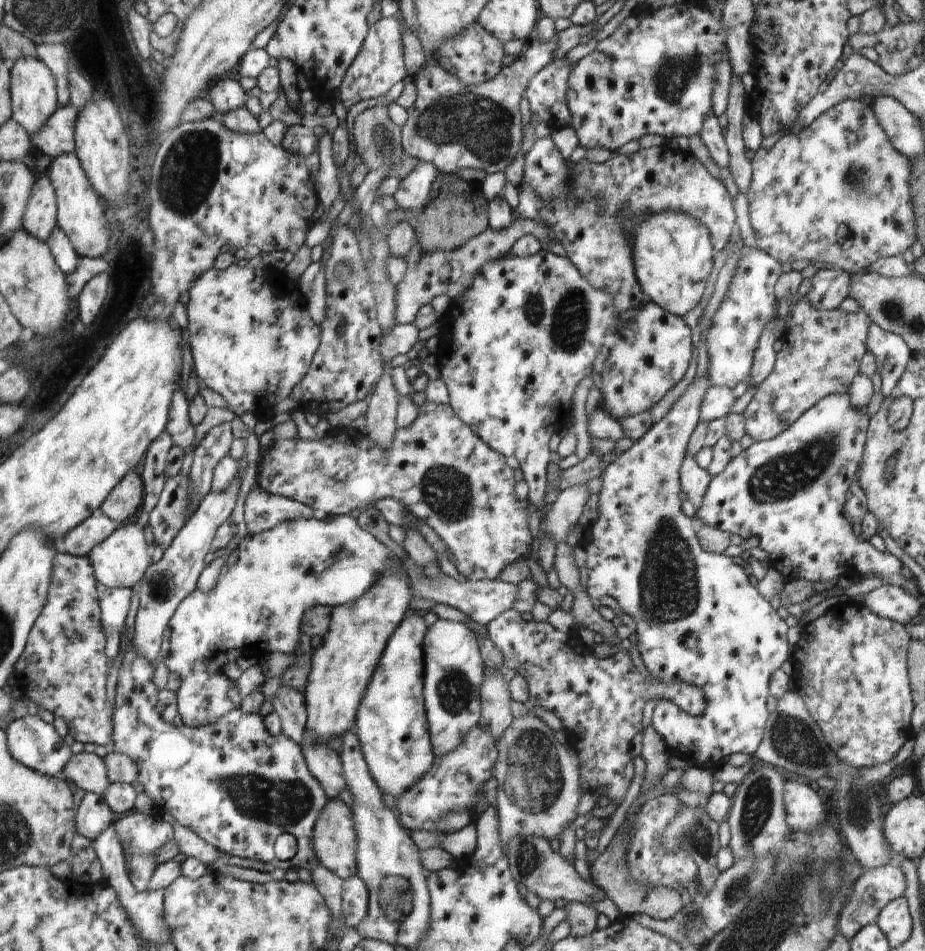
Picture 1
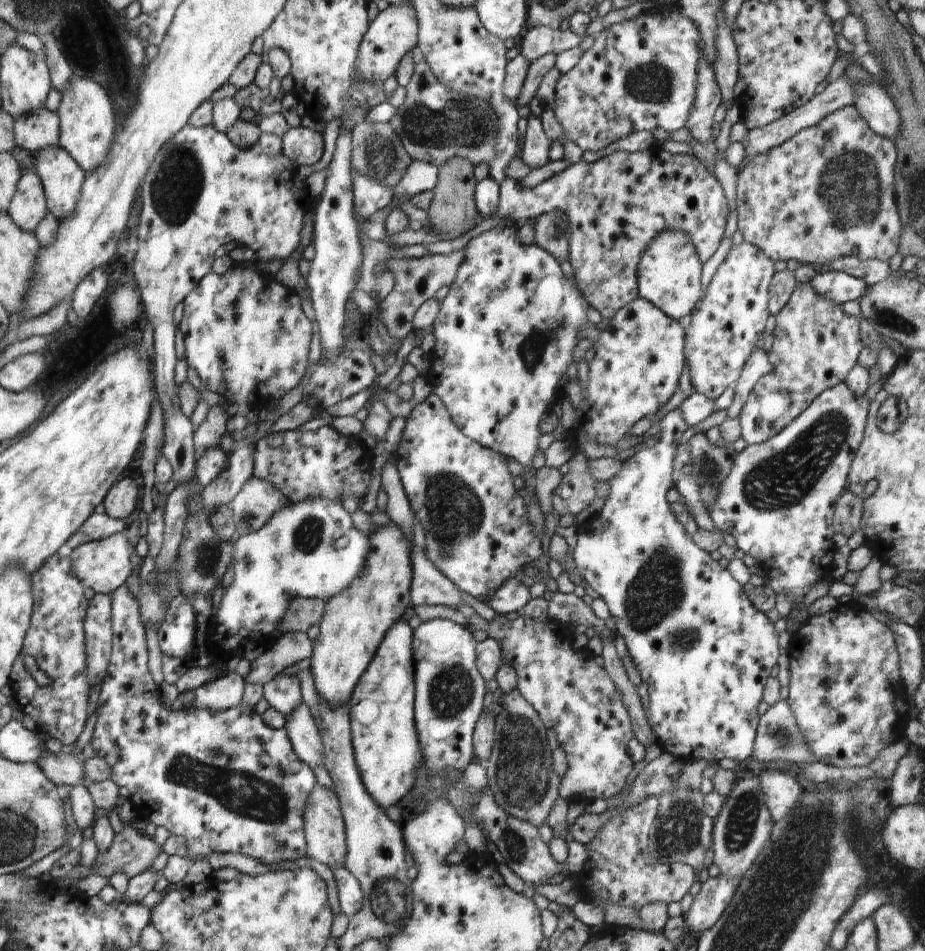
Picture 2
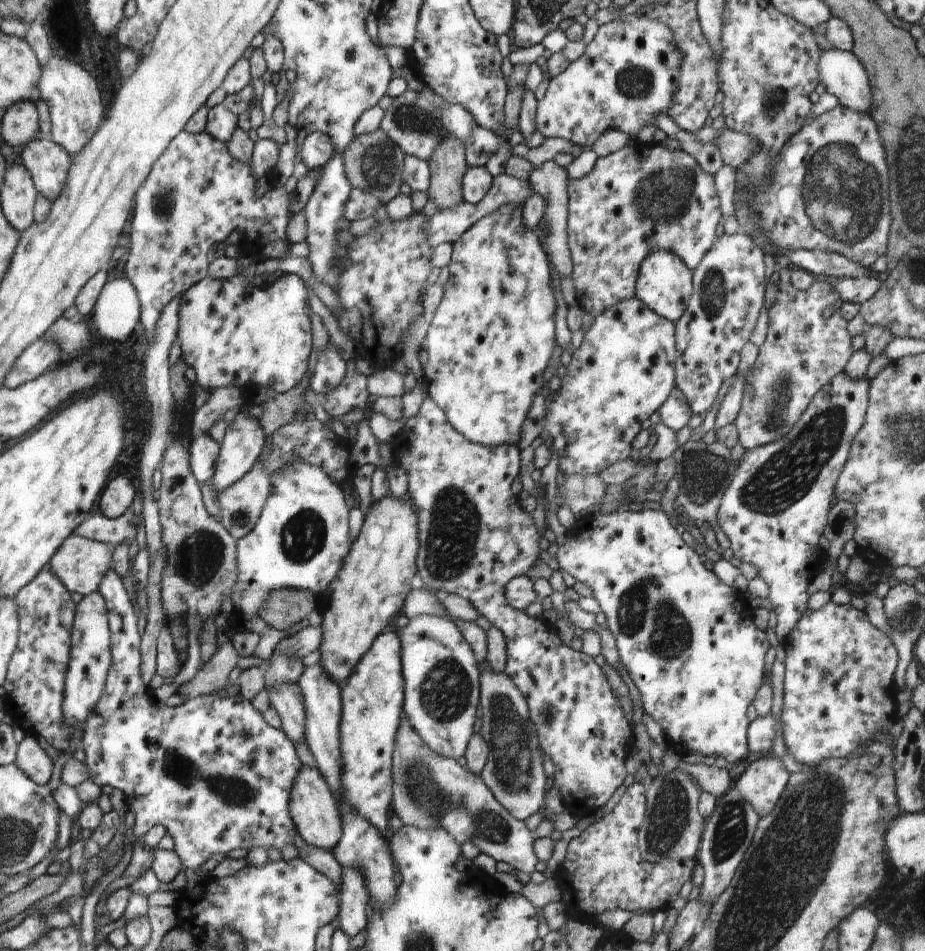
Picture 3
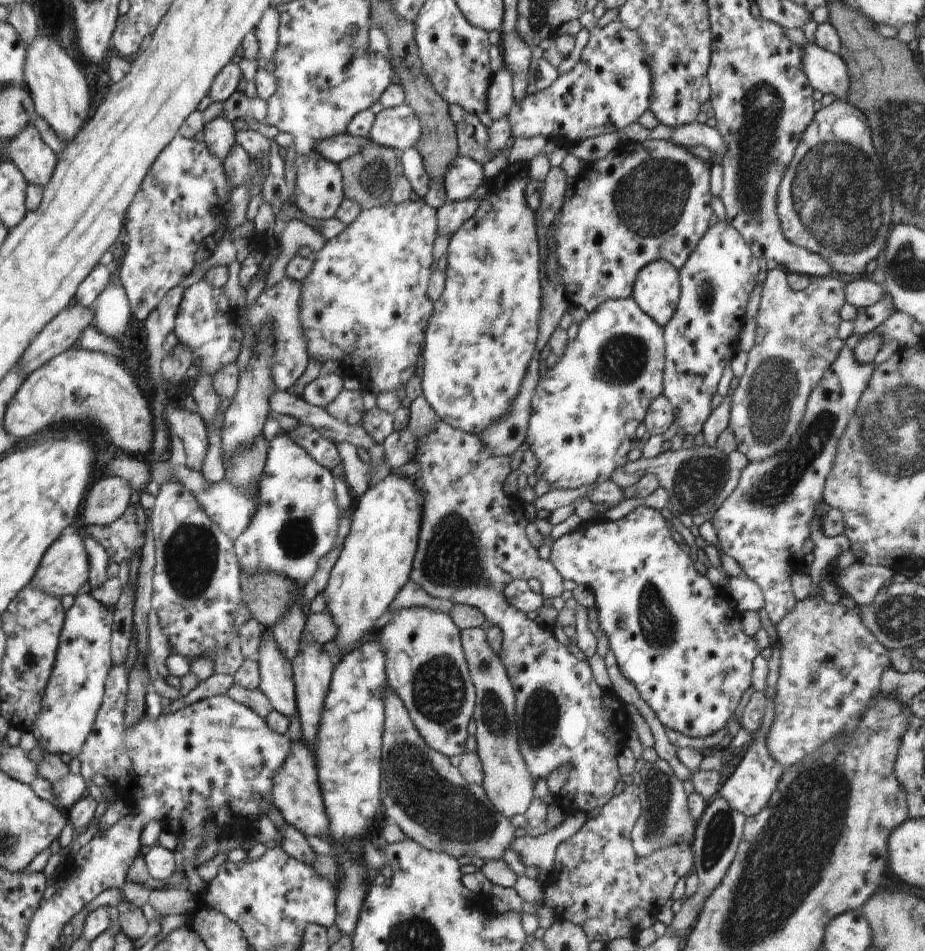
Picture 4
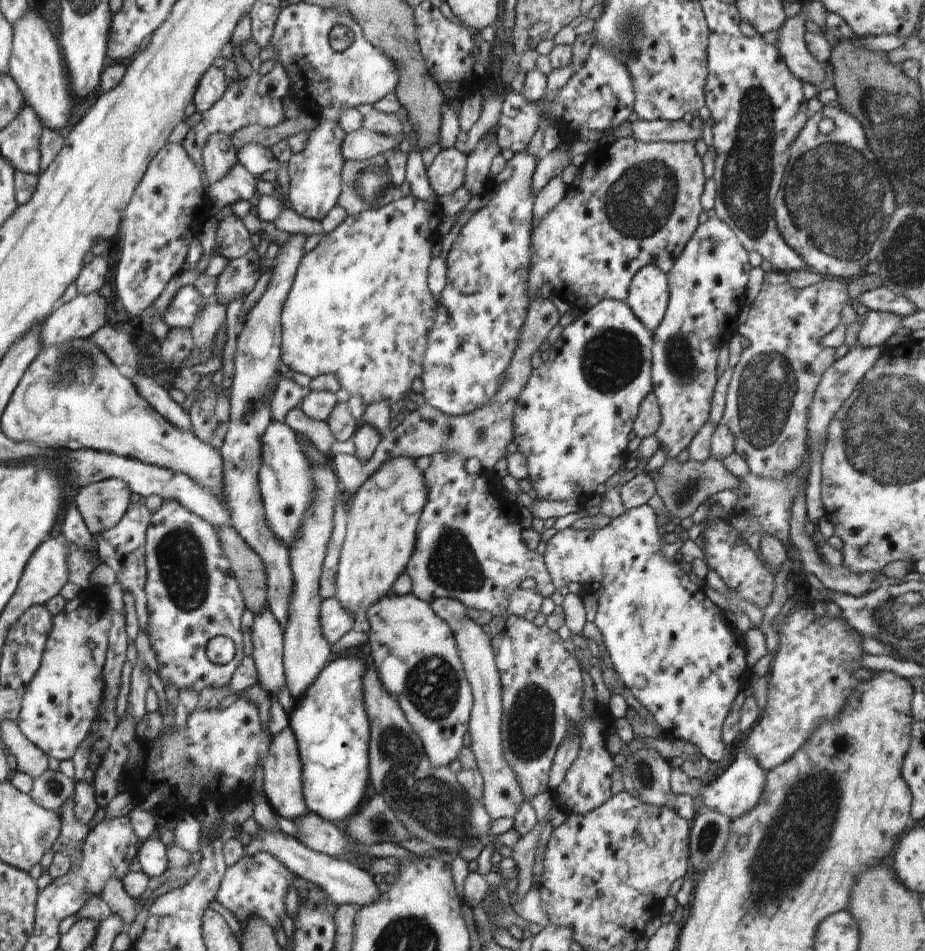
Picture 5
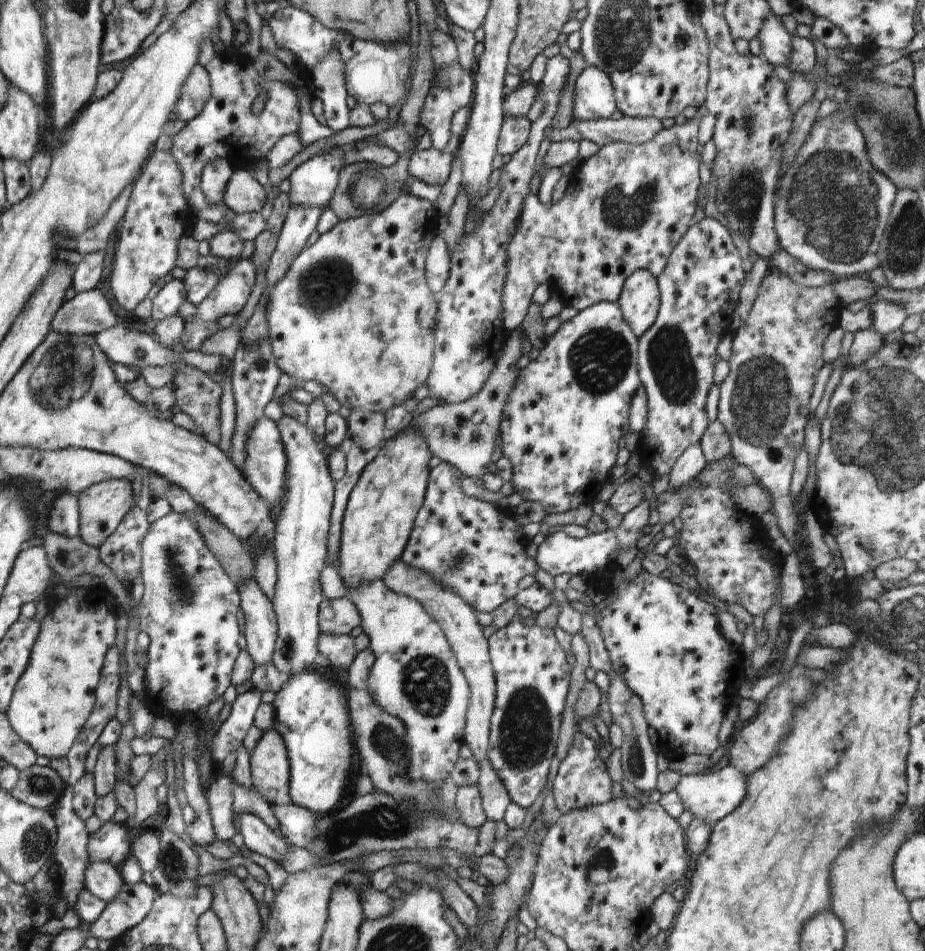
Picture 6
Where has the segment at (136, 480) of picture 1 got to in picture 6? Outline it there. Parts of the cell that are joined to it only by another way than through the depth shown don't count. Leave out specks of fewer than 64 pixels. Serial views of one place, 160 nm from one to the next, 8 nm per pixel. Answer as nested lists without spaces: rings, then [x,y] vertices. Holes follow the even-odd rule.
[[[129,479],[107,480],[89,486],[77,495],[79,534],[81,539],[97,549],[119,528],[119,524],[134,508],[134,494]]]

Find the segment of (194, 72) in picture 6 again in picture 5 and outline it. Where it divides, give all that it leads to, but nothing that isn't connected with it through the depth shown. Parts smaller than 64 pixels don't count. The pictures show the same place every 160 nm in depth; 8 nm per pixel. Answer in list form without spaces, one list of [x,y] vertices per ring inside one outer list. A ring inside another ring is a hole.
[[[212,65],[202,79],[198,81],[196,90],[194,91],[193,104],[195,112],[206,112],[210,107],[222,98],[228,80],[224,75],[223,69],[219,69]]]

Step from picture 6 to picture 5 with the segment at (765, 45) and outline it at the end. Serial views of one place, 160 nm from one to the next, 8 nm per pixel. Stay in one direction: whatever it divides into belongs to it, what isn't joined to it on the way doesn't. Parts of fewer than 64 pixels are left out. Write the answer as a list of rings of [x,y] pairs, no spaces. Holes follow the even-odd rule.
[[[803,11],[786,19],[785,23],[777,30],[778,38],[775,45],[792,74],[803,83],[810,82],[816,86],[825,79],[827,70],[825,63],[819,63],[807,51],[803,37],[806,32],[804,28],[806,20]]]

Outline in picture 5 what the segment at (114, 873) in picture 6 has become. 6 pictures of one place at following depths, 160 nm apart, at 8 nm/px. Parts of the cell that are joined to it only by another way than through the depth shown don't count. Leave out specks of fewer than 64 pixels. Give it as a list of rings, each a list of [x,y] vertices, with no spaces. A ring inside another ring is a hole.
[[[108,879],[99,892],[100,898],[110,905],[111,911],[121,916],[127,928],[135,920],[138,912],[137,902],[128,896],[124,888],[123,881],[120,879]]]

